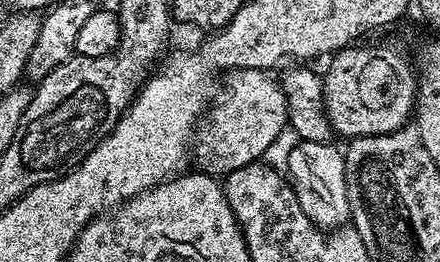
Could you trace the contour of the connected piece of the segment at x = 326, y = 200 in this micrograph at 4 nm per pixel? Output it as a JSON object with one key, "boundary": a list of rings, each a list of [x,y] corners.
{"boundary":[[[299,141],[288,157],[285,170],[290,171],[294,192],[298,194],[298,204],[308,213],[317,227],[338,229],[350,219],[350,202],[346,188],[346,157],[334,148],[333,142]]]}

